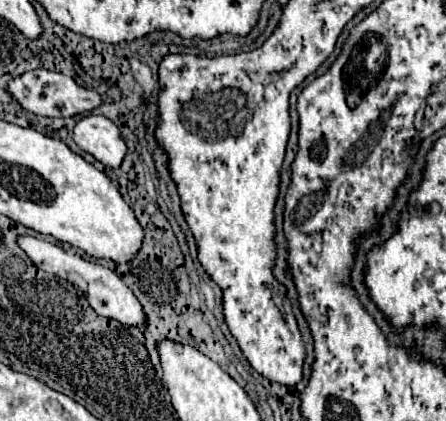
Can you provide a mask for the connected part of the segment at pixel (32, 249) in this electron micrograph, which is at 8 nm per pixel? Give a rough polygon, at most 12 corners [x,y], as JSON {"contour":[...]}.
{"contour":[[18,237],[36,267],[80,285],[90,307],[126,327],[148,317],[108,267],[36,237]]}

